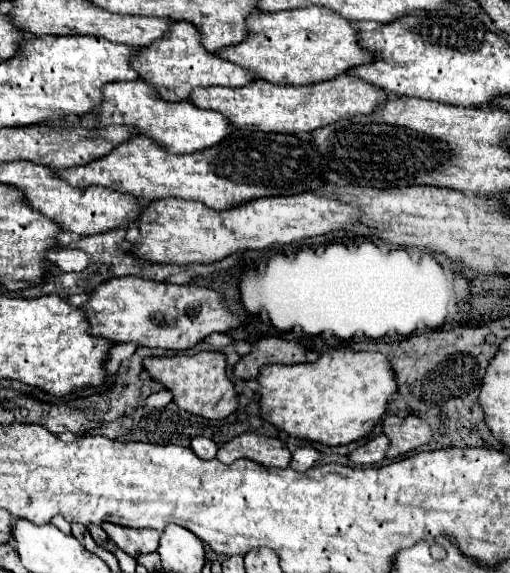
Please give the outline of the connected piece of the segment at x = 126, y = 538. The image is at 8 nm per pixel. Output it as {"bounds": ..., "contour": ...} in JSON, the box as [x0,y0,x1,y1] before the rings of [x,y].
{"bounds":[102,523,160,557],"contour":[[[102,523],[102,529],[108,537],[128,555],[138,557],[142,553],[154,553],[158,549],[160,533],[154,529],[130,529],[114,523]]]}

